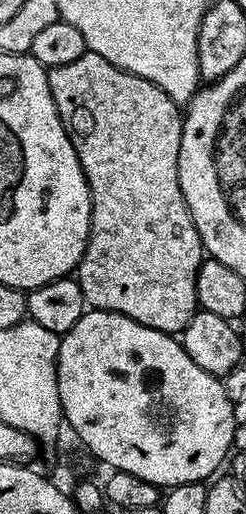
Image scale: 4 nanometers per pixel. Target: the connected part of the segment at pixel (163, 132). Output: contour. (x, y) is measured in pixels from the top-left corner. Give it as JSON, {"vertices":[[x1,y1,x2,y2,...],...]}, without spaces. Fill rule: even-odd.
{"vertices":[[85,51,75,62,67,66,48,69,49,89,53,95,53,101,57,107,59,118,63,122,73,149,85,172,89,183,89,197,93,200,93,213,89,219,89,241,85,247,85,253,75,269,75,279,83,290,83,298,90,309,102,312,118,312,135,322,145,326,151,326,160,332,180,334,185,330,185,324,190,316,198,311,197,291,193,285,197,275,197,269,201,267,203,249,201,239,193,225,193,219,189,213,187,202,183,198,183,190,179,186,179,150,181,149,181,125,183,123,182,109,159,86,139,78,135,74,125,72,122,68,116,68,107,58,99,58,99,54]]}

